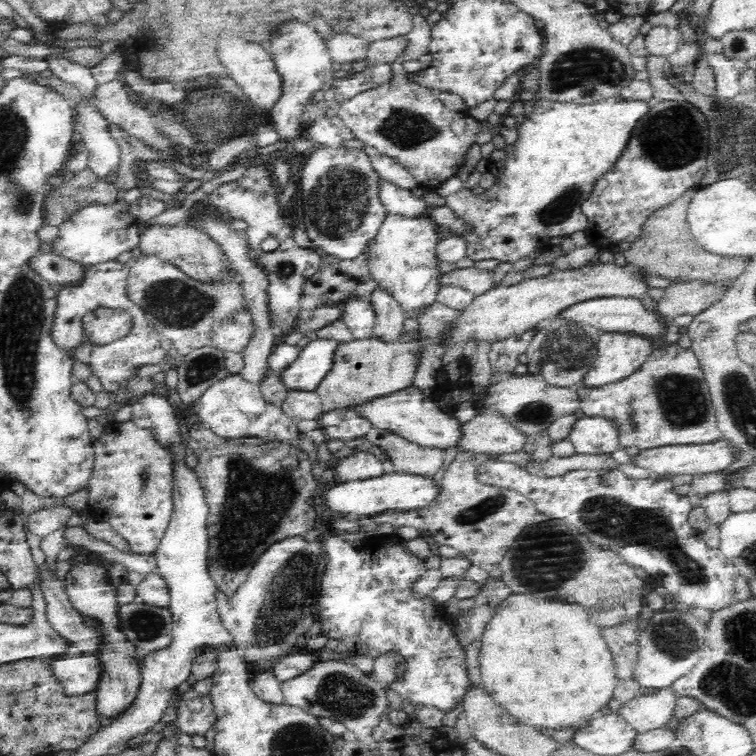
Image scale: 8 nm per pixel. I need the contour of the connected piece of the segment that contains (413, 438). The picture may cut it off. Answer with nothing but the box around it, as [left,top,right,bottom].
[355,385,462,450]

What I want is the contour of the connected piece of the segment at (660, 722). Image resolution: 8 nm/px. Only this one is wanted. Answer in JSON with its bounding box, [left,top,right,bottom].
[617,687,678,733]

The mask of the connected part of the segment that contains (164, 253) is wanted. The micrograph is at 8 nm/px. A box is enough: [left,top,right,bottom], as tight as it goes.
[137,222,238,285]

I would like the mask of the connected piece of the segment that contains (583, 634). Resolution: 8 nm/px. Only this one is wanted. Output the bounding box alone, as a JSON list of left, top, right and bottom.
[479,593,618,737]

